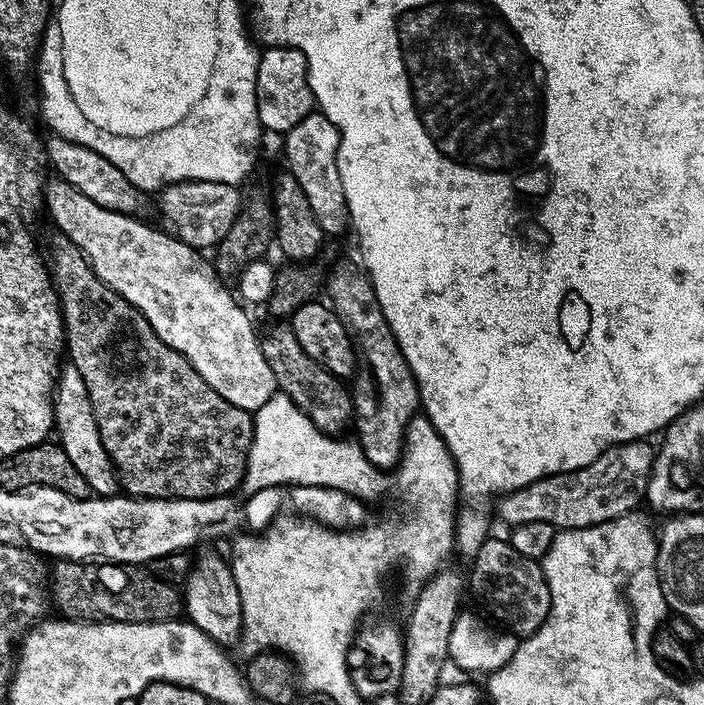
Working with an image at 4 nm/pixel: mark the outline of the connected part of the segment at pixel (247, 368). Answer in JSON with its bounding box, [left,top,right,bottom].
[42,179,278,414]

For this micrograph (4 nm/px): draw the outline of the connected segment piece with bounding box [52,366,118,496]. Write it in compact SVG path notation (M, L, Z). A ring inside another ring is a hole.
M71 366L61 367L54 389L54 403L52 406L54 417L54 432L58 437L58 443L63 448L66 458L74 462L78 474L86 478L86 482L92 487L96 496L107 496L115 493L118 488L118 477L108 451L104 449L104 443L100 437L100 431L96 429L96 415L92 409L92 403L88 397L86 384L82 382L82 374Z

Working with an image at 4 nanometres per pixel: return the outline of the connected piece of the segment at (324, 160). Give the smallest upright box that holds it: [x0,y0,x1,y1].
[283,110,349,237]

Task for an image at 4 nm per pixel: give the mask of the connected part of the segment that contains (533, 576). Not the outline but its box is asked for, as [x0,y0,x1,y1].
[470,538,552,638]

